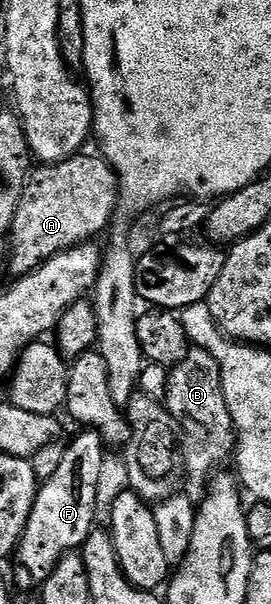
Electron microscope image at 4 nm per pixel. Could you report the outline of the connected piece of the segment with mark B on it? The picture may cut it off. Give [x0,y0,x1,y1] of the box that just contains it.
[164,348,236,502]

